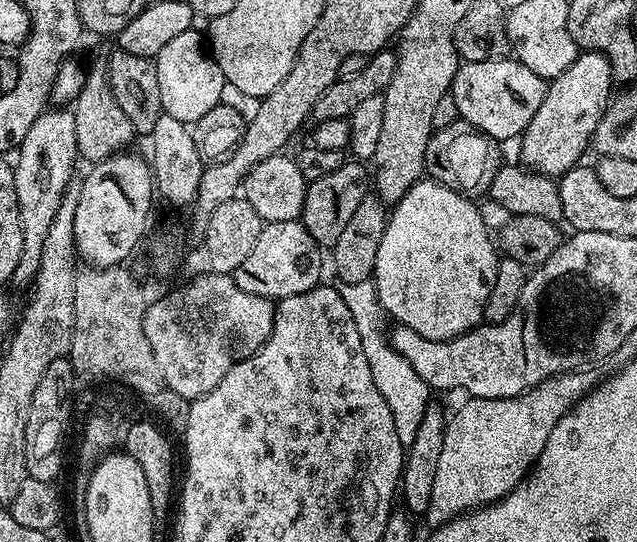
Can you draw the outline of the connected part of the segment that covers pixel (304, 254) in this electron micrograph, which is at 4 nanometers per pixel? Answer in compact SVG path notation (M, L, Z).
M299 219L293 221L264 222L261 233L245 261L233 272L237 286L245 293L278 301L285 297L297 297L309 289L320 286L319 274L323 271L323 255L319 243L309 237L309 231Z

